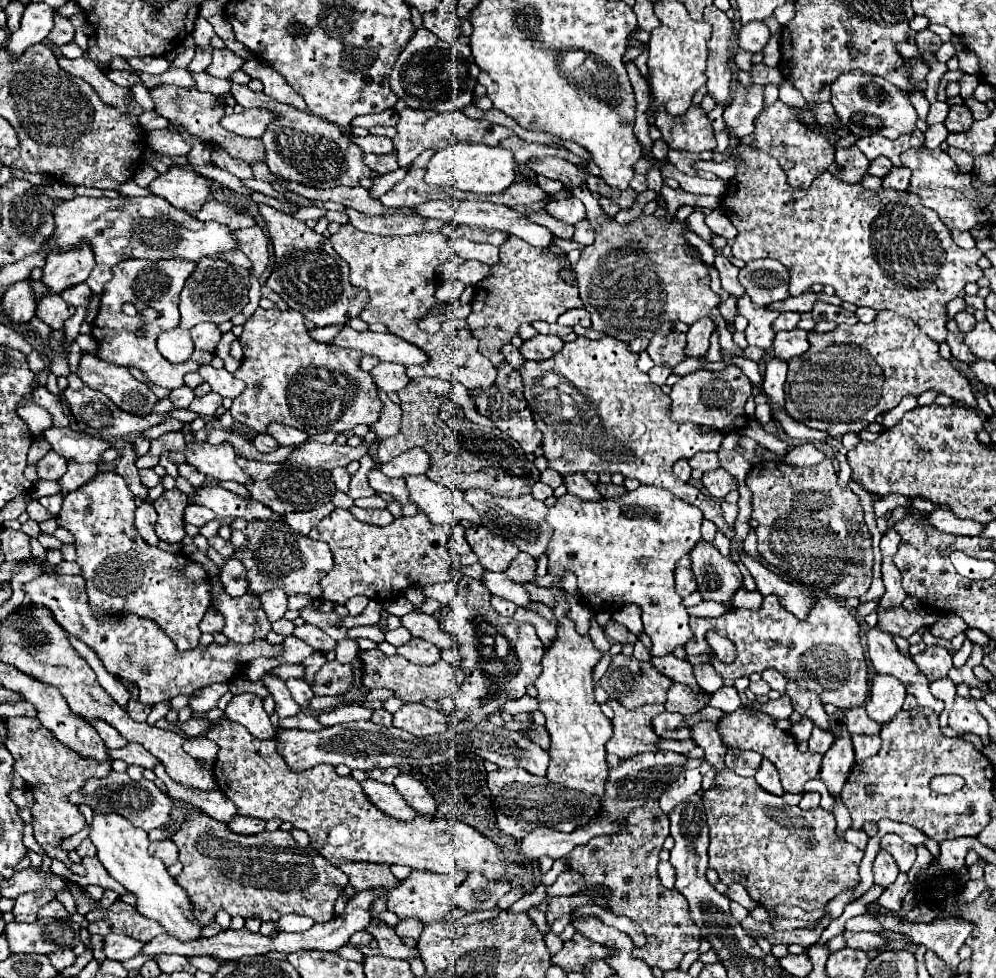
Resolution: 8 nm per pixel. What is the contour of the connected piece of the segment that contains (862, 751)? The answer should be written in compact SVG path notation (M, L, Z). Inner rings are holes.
M853 735L853 747L855 747L855 759L863 761L867 757L873 757L879 747L881 747L881 739L879 735Z

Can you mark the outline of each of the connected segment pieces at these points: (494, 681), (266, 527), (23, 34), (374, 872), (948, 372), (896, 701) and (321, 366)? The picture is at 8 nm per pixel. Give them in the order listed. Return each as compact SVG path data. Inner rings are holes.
M473 577L459 581L457 599L441 609L441 627L455 637L461 653L461 669L465 683L455 697L455 719L487 721L487 715L497 713L507 699L519 699L527 685L535 683L541 673L543 647L535 635L535 627L529 623L517 623L515 619L503 619L489 603L491 593Z
M233 521L231 543L235 547L235 557L247 569L249 593L261 595L279 587L287 595L307 593L313 599L321 597L319 579L333 567L333 555L327 543L301 537L283 521Z
M31 3L27 5L21 27L11 33L5 49L11 57L21 57L27 47L43 43L53 27L53 9L47 3Z
M349 861L345 865L339 865L341 871L349 877L349 885L361 893L367 889L379 889L379 897L371 903L371 917L377 917L379 913L387 911L387 897L389 891L393 891L399 885L399 879L391 873L391 865L377 865L377 863L365 863L365 861Z
M879 311L871 323L857 321L855 325L837 325L837 329L829 333L809 333L809 351L799 357L789 359L787 383L785 383L785 411L795 421L803 421L803 425L819 431L827 431L833 437L841 437L845 433L859 433L867 429L867 423L873 423L877 415L897 407L907 395L921 395L925 391L945 393L955 403L977 409L975 393L971 391L969 379L959 375L947 359L939 355L939 345L919 333L917 325L911 319L901 315Z
M875 675L871 683L871 697L865 705L867 715L877 723L891 721L903 707L905 685L891 675Z
M259 307L255 315L243 325L243 333L239 337L243 345L243 361L235 371L237 379L247 383L245 391L233 401L229 413L235 421L247 425L255 433L265 433L271 423L285 423L295 429L301 429L309 435L337 431L347 433L355 425L373 425L379 419L381 399L377 395L377 385L371 375L359 369L359 361L363 353L355 349L341 349L337 345L323 345L311 339L303 315L295 311L279 311L279 309L263 309Z

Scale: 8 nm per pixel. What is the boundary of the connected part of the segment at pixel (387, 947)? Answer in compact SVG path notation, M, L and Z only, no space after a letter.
M381 925L381 927L367 927L367 931L373 935L373 939L379 943L377 949L369 949L367 946L357 946L348 943L349 946L353 946L360 950L363 955L383 955L383 957L393 957L393 959L421 959L419 953L417 953L417 947L409 947L405 945L393 927L387 927L387 925Z

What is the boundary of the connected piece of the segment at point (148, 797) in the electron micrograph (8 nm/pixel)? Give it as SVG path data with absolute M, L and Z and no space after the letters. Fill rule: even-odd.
M111 771L107 777L101 779L89 779L85 783L85 791L75 791L67 797L71 803L79 805L79 803L87 803L93 811L97 813L107 813L107 811L115 811L123 817L127 817L133 825L151 831L151 829L165 829L171 825L171 807L173 807L173 799L159 791L157 785L153 781L141 779L141 781L133 781L129 779L127 773L117 773Z

